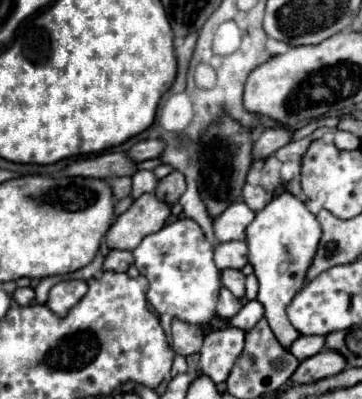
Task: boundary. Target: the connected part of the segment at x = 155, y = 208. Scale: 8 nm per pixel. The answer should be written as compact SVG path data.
M155 193L141 195L109 227L107 231L109 249L133 251L133 247L137 247L147 235L159 231L169 215L171 215L171 205L159 201Z

